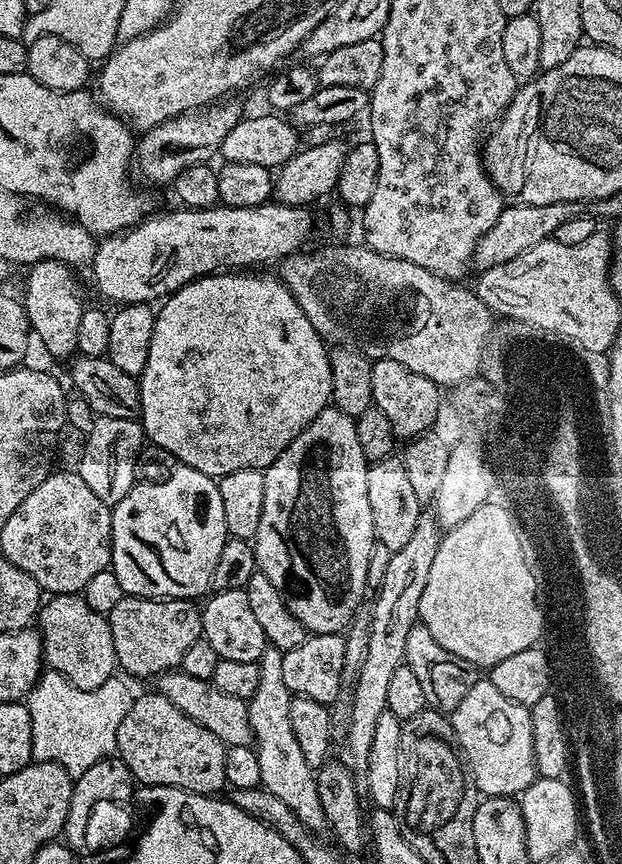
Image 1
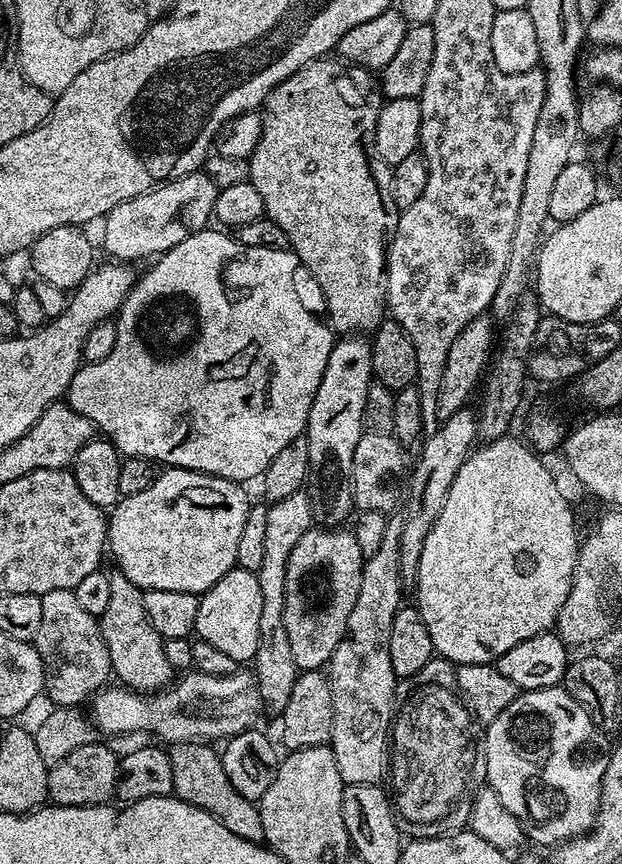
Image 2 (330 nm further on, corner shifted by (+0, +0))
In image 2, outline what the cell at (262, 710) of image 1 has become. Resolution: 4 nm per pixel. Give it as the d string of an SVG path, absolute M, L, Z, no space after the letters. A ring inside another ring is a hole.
M301 490L290 494L290 498L274 500L268 504L266 535L262 537L262 566L258 573L262 586L262 619L258 625L254 675L256 686L260 689L261 705L276 712L275 714L283 713L286 702L290 702L290 690L294 690L298 675L294 654L290 654L290 638L286 638L284 621L286 562L290 562L290 554L294 554L294 546L298 546L302 534L306 534L313 526L312 507L307 491Z

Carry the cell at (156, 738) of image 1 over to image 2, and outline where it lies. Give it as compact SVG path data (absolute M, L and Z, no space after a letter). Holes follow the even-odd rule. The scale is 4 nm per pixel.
M198 740L171 745L168 757L170 770L174 770L172 790L176 799L206 810L206 814L218 818L218 822L222 822L222 826L226 826L230 834L238 834L238 838L246 838L255 844L261 843L264 840L264 831L259 807L253 801L242 798L238 790L234 790L230 778L226 778L220 752L212 748L215 747L211 743Z

